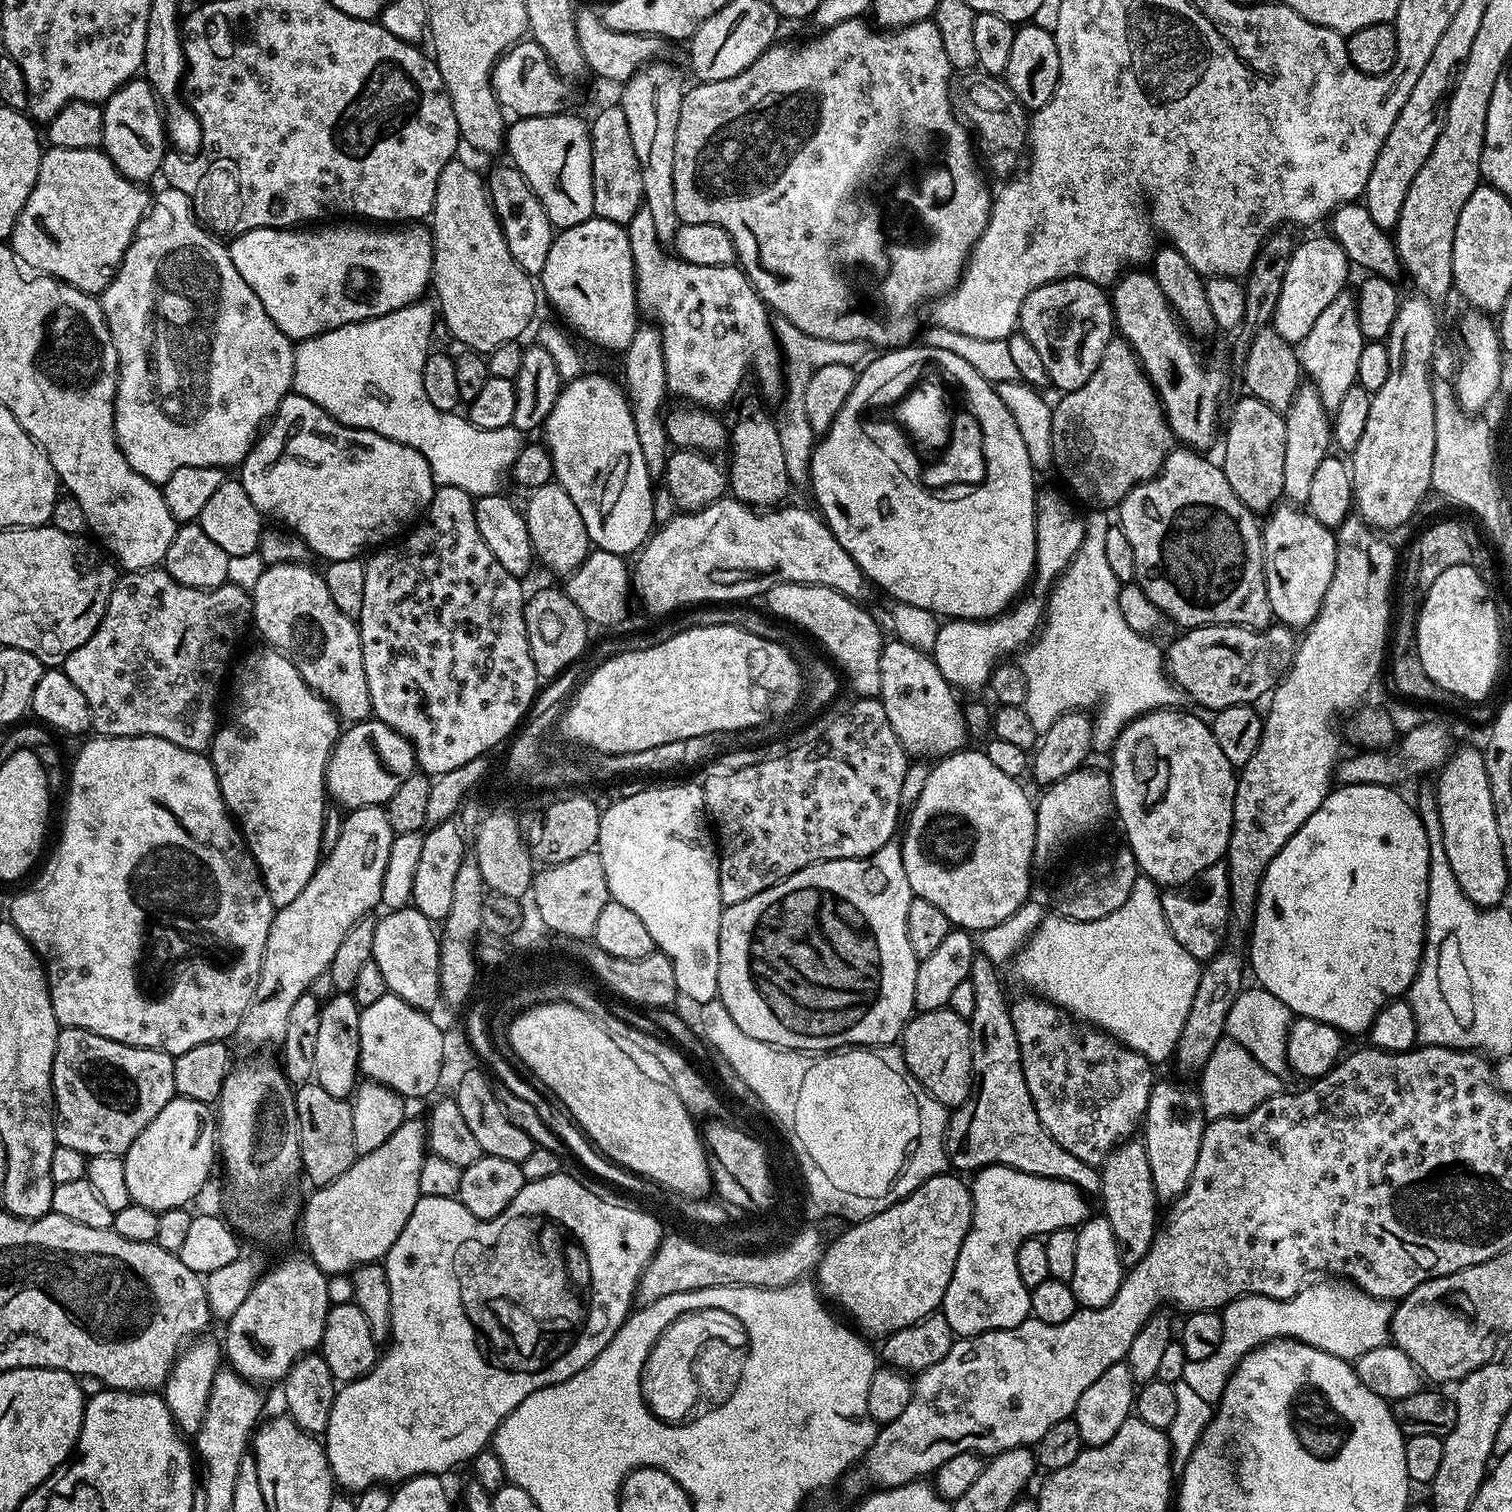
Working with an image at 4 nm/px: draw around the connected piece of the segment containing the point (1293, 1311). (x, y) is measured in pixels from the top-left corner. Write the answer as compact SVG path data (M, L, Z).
M1340 1278L1325 1280L1328 1280L1325 1284L1305 1283L1288 1300L1254 1296L1250 1300L1252 1308L1225 1307L1222 1312L1225 1333L1245 1332L1252 1336L1251 1343L1256 1346L1272 1340L1301 1340L1303 1344L1349 1362L1355 1362L1362 1354L1389 1343L1394 1311L1389 1301L1366 1294L1355 1284Z

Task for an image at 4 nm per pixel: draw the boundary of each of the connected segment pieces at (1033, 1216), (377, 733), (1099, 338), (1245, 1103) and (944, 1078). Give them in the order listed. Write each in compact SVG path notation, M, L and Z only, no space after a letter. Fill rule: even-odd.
M986 1166L971 1177L972 1225L962 1242L950 1286L944 1295L942 1315L947 1318L957 1337L980 1336L999 1328L1013 1328L1029 1319L1030 1290L1018 1275L1018 1246L1033 1238L1043 1238L1059 1228L1076 1228L1089 1219L1085 1193L1070 1182L1026 1174L1010 1166Z
M369 718L352 722L341 731L336 745L328 759L328 768L324 771L326 792L341 804L344 810L370 806L387 805L394 790L406 782L416 771L416 755L412 744L398 730L386 726L386 722Z
M1072 276L1069 280L1055 280L1035 288L1026 302L1022 302L1018 328L1030 338L1034 350L1038 350L1046 365L1049 381L1057 384L1061 393L1073 392L1088 381L1094 370L1098 370L1098 362L1102 362L1102 350L1106 350L1108 343L1114 339L1114 309L1109 293L1101 285Z
M1231 1040L1220 1041L1208 1060L1200 1085L1204 1116L1207 1121L1226 1116L1242 1116L1252 1112L1273 1095L1268 1092L1270 1072L1260 1065L1244 1047Z
M949 1007L916 1012L902 1033L902 1051L906 1066L914 1074L914 1078L938 1101L949 1110L955 1110L966 1102L972 1092L972 1039L968 1029L968 1021L954 1014Z

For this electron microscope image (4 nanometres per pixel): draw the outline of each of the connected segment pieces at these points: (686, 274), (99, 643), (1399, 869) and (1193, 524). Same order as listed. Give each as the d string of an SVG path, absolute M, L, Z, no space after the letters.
M641 206L638 214L634 214L634 218L626 225L628 229L628 237L630 238L630 250L634 258L634 270L636 271L636 306L641 313L644 312L645 317L651 318L656 327L660 330L660 337L662 338L662 358L666 362L666 382L668 383L668 391L674 397L681 396L681 401L687 402L692 406L699 406L709 410L721 410L736 396L736 391L744 384L744 375L751 370L756 375L756 380L760 383L760 388L768 396L779 397L786 387L786 377L784 374L784 361L782 359L782 349L778 343L778 337L774 331L774 320L770 315L770 309L764 303L763 298L756 293L752 283L748 281L748 277L744 275L739 267L732 264L723 264L722 266L698 266L691 264L685 260L677 258L675 255L669 254L667 256L665 245L661 244L654 221L650 210Z
M163 567L145 568L142 572L124 572L117 579L108 599L102 622L96 628L96 633L78 650L74 650L64 660L62 670L78 690L86 697L86 706L90 706L92 719L91 731L96 736L153 736L162 738L166 742L174 742L174 746L182 746L186 750L207 753L212 746L212 739L216 737L218 719L216 707L220 704L220 687L224 684L224 675L228 672L228 663L236 652L236 643L244 636L244 631L250 628L252 618L252 598L250 592L237 585L226 582L217 588L191 588L182 586Z
M1341 784L1333 787L1322 806L1318 806L1318 810L1314 810L1314 814L1306 818L1306 822L1292 835L1290 842L1286 842L1286 846L1282 846L1282 850L1278 850L1278 854L1270 862L1260 883L1256 913L1246 940L1246 960L1250 965L1251 975L1252 972L1256 975L1255 983L1259 987L1280 998L1297 1017L1326 1022L1341 1034L1367 1033L1380 1010L1411 989L1412 983L1416 981L1416 972L1420 969L1420 958L1424 954L1430 849L1419 811L1413 805L1411 808L1396 792L1399 791L1395 787L1386 784Z
M1187 446L1173 447L1168 456L1164 459L1164 464L1160 467L1160 473L1138 486L1134 486L1126 498L1120 501L1118 511L1120 520L1118 526L1122 534L1126 534L1126 542L1130 542L1130 547L1134 549L1134 566L1136 567L1135 583L1140 589L1158 606L1158 610L1164 612L1169 621L1181 624L1181 629L1201 628L1207 624L1241 624L1243 628L1255 628L1263 630L1273 623L1274 617L1270 610L1270 598L1266 594L1266 578L1264 577L1264 538L1261 525L1258 523L1257 513L1251 512L1243 502L1230 490L1230 482L1226 482L1226 474L1219 463L1211 464L1207 460L1207 455L1193 450Z

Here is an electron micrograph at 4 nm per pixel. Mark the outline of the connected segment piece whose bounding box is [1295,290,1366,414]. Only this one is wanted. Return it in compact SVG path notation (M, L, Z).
M1345 290L1337 294L1334 302L1314 318L1314 326L1310 326L1310 334L1295 345L1296 357L1300 363L1301 373L1307 383L1318 390L1318 398L1322 398L1322 406L1330 414L1335 414L1346 390L1350 390L1358 382L1358 362L1362 359L1362 350L1366 341L1358 326L1358 306L1356 297Z

